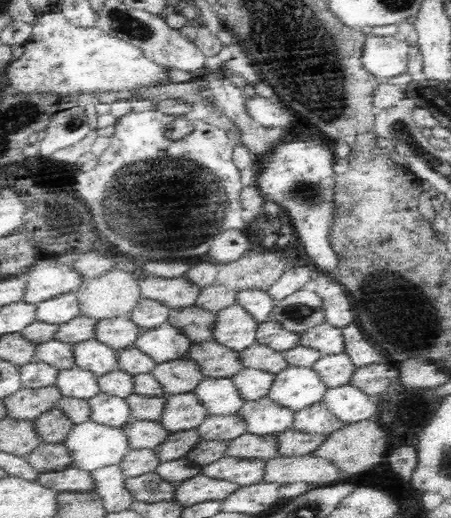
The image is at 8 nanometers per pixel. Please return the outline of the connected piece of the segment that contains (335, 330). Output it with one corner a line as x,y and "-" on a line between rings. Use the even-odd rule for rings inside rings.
323,323
305,331
301,334
300,344
303,346
313,347
321,352
321,355
337,355
345,351
345,339
341,327

